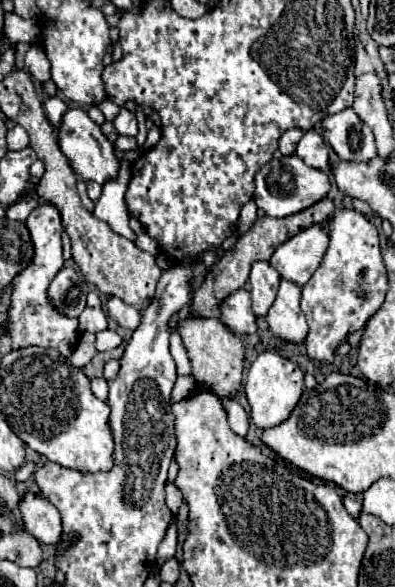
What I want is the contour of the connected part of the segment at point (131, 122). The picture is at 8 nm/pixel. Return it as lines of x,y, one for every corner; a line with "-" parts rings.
122,108
120,114
114,118
114,126
116,126
118,134
124,134
124,136
136,136
138,134
136,114
134,112
128,112
126,108

